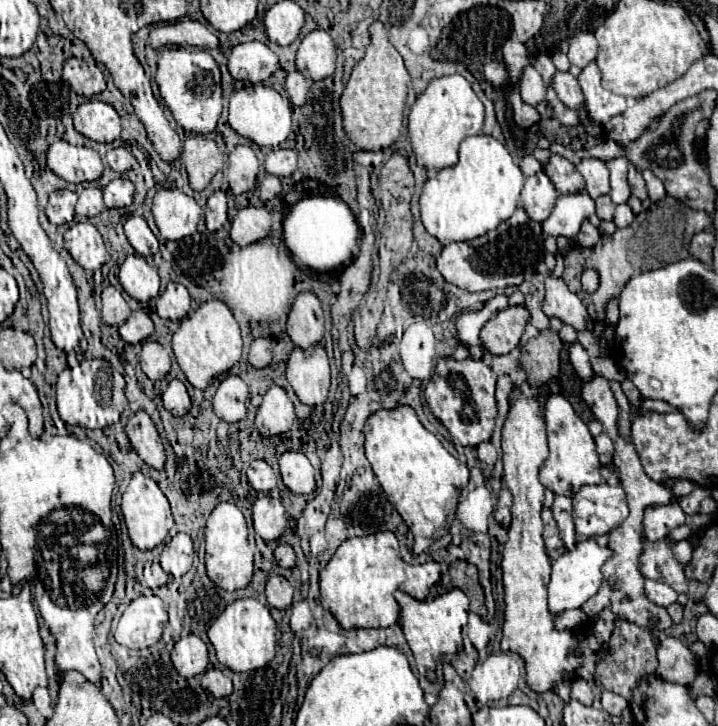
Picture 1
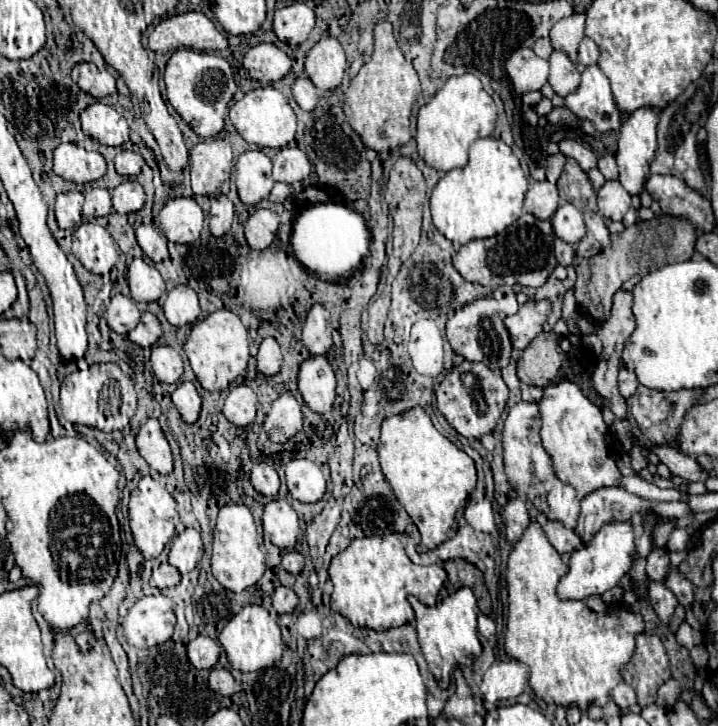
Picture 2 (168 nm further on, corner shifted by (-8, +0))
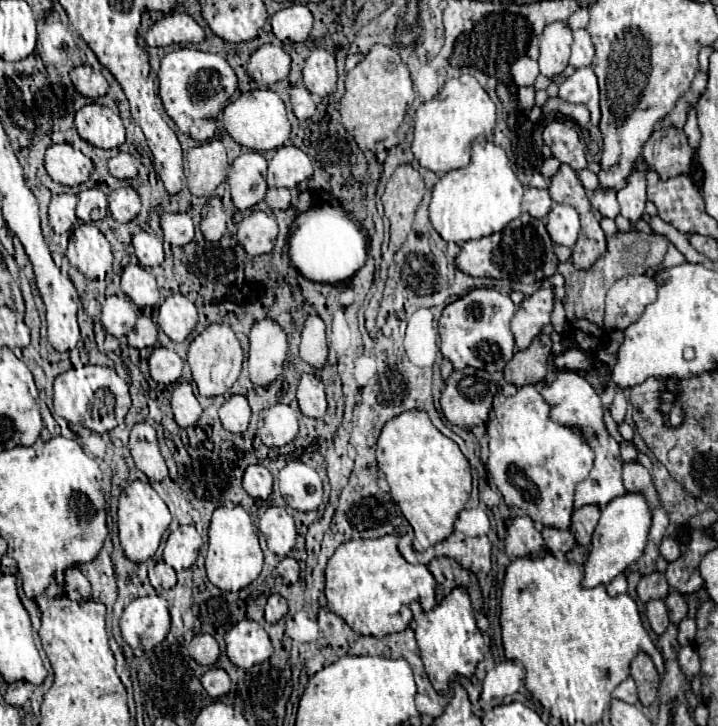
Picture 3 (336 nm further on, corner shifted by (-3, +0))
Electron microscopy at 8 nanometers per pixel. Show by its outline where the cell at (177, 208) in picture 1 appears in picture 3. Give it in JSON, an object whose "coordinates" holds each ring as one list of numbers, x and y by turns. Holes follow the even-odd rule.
{"coordinates":[[164,213,160,217,164,241,170,245,186,245,194,239,194,223,186,213]]}

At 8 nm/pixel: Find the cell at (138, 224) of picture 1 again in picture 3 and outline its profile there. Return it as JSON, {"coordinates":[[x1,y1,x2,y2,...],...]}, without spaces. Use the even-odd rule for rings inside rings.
{"coordinates":[[138,231,132,239,132,245,134,245,134,253,142,267,156,267,164,261,162,237,150,235,146,231]]}

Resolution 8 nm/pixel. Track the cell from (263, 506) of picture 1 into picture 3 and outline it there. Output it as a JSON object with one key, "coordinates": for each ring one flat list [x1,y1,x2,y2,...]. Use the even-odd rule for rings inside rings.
{"coordinates":[[268,507,258,523,260,533,266,537,266,545,278,557,286,557,294,543,294,519,284,507]]}

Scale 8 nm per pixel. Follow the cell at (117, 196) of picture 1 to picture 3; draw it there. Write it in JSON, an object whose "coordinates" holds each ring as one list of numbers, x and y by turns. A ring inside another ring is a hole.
{"coordinates":[[120,187,108,195,108,209,118,223,128,223,140,213,140,197,132,187]]}

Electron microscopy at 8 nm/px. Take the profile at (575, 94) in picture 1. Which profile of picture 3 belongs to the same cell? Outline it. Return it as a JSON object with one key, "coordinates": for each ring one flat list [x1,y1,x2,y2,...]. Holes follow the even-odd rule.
{"coordinates":[[554,21,548,23,540,35,540,73,546,77,554,77,556,73,562,73,570,59,570,47,572,47,572,29,566,21]]}

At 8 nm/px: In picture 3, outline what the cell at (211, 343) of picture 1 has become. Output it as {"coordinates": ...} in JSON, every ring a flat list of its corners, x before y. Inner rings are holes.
{"coordinates":[[210,325,206,331,202,331,188,349,188,365,192,369,192,377,198,385,198,391,202,397,216,397,230,391,234,381,238,379,242,371,242,347,234,335,234,331,228,325]]}

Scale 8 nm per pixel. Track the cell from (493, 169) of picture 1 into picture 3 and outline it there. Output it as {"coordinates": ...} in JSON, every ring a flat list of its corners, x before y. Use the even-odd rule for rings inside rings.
{"coordinates":[[478,141,472,145,470,165,446,173,434,185,430,201,430,221,444,241,464,243,468,239,480,239,502,231,522,213,520,203,524,192,504,149,494,145,492,141]]}

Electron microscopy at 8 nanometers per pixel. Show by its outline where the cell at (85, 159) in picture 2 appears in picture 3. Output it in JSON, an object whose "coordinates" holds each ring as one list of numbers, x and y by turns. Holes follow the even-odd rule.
{"coordinates":[[62,143,46,149,46,171,56,183,78,187,88,181,94,165,86,155,82,155,82,151]]}

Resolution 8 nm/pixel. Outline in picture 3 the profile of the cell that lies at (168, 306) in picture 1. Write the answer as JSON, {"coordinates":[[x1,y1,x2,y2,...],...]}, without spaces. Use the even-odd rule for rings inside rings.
{"coordinates":[[180,293,170,295,160,307,158,325,172,341,176,341,176,343,186,341,186,337,198,325,198,313,196,313,194,303,190,303]]}

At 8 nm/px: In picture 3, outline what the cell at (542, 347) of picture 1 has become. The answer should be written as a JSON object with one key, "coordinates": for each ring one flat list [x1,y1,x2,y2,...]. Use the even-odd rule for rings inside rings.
{"coordinates":[[536,337,528,349,514,353,510,363,504,367,504,379,508,383,514,383,516,387,538,383,546,375,546,363,548,363,550,349,542,345,542,341],[510,371,510,377,508,377]]}

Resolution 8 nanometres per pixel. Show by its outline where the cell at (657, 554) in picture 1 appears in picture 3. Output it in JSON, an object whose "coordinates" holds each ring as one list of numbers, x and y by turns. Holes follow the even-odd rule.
{"coordinates":[[670,591,670,595,664,599,666,607,668,607,668,615,670,615,670,623,678,625,684,617,686,617,686,601,684,601,684,595,676,593,676,591]]}

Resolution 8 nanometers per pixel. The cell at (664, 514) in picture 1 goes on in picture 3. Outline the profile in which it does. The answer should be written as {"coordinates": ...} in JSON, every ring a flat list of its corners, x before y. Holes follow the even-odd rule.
{"coordinates":[[652,573,640,579,638,583,638,597,642,603,648,603,650,599,666,599,668,595,668,583,662,573]]}

